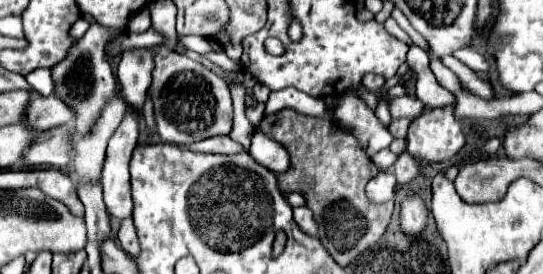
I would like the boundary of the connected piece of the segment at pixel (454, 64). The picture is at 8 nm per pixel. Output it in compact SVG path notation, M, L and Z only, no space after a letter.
M453 56L441 57L440 60L446 67L451 69L457 75L461 82L465 84L473 94L484 99L493 98L494 92L490 83L479 79L477 74L464 63Z

